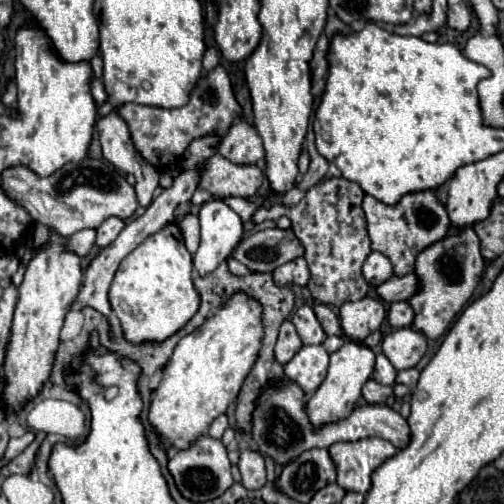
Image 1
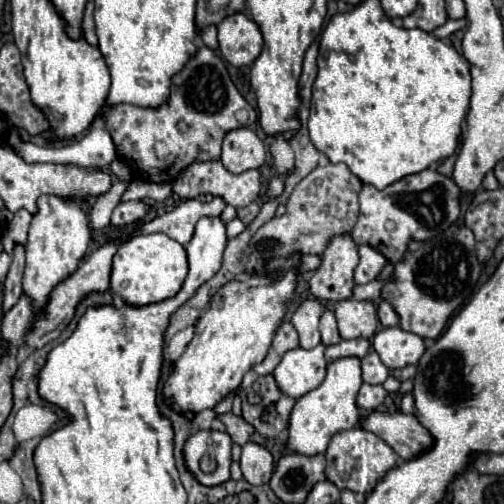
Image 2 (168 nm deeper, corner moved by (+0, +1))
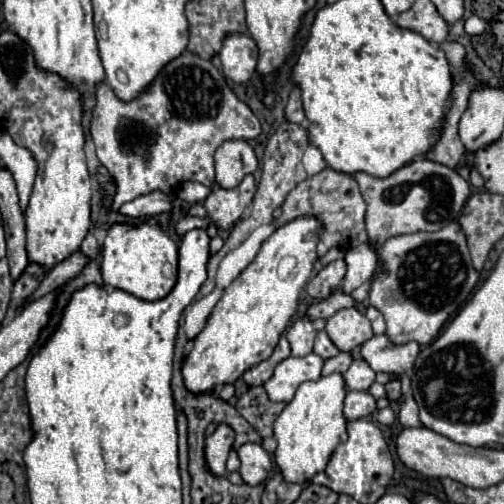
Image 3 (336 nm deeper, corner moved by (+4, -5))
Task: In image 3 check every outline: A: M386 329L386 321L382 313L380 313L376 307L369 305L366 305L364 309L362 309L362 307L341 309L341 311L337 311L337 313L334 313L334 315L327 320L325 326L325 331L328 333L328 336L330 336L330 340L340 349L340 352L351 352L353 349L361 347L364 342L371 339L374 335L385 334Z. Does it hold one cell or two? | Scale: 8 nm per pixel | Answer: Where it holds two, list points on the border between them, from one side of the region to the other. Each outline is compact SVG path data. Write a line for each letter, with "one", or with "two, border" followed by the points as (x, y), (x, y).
A: two, border (364, 309), (365, 317), (369, 321), (374, 334)

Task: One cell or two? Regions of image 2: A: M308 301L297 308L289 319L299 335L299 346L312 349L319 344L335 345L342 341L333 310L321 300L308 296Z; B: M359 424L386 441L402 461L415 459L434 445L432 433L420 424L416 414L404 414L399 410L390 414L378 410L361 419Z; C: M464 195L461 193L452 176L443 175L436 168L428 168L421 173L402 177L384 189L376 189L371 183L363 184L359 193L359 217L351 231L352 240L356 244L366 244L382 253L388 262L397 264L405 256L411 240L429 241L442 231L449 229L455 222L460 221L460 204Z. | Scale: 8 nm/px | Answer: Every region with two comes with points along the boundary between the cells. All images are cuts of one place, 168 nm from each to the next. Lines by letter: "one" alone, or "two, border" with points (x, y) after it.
A: two, border (328, 307), (321, 314), (318, 321), (321, 343)
B: one
C: one

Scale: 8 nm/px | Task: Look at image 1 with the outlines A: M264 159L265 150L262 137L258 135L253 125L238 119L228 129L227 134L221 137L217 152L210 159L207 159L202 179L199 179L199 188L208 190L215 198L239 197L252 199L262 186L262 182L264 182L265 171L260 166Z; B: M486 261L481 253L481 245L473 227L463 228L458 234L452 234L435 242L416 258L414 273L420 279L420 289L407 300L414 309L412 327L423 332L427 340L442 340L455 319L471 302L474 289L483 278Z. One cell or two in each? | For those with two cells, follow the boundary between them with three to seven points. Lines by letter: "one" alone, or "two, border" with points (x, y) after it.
A: two, border (217, 152), (235, 163), (259, 164)
B: one

